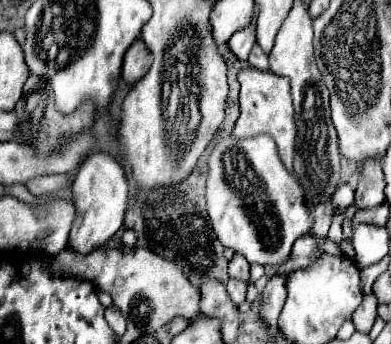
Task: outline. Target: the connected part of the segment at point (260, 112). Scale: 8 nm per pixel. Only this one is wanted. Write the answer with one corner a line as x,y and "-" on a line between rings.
244,69
238,73
240,81
240,117
234,125
234,137
252,137
252,135
270,135
278,147
278,155
282,157
284,167
294,175
292,159
294,159
294,139
296,139
296,125
294,125
294,109
290,97
290,85
286,77
278,77
274,73
262,73
256,69

